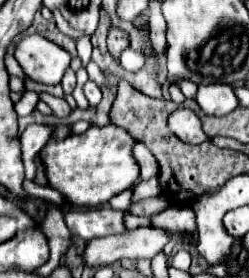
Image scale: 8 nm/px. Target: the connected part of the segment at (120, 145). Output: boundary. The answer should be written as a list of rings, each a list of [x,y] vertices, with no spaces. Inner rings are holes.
[[[108,123],[104,127],[92,125],[86,133],[70,135],[66,137],[66,141],[48,141],[40,151],[40,159],[44,163],[50,187],[58,189],[70,205],[100,207],[138,181],[140,167],[132,155],[134,145],[136,139],[114,123]]]

